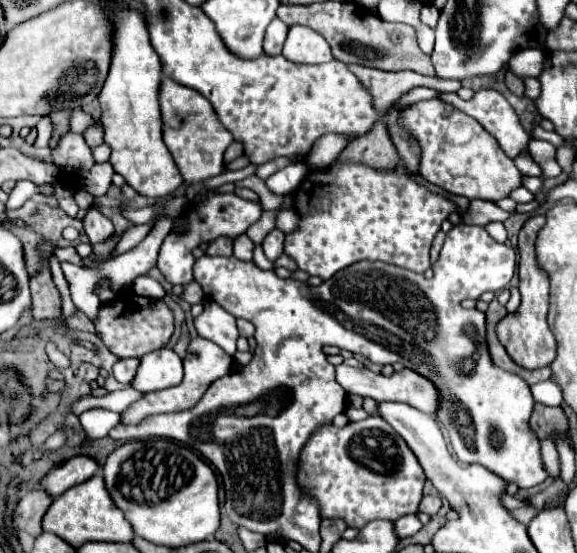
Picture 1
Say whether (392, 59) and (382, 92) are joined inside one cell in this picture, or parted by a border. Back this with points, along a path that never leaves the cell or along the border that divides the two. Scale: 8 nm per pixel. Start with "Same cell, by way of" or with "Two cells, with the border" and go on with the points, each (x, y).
Two cells, with the border (348, 64), (358, 64), (389, 72), (410, 70), (415, 71), (420, 75), (436, 76)

